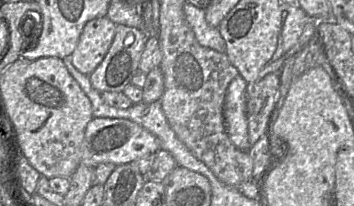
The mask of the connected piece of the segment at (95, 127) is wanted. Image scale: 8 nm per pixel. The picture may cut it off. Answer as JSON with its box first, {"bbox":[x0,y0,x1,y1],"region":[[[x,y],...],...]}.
{"bbox":[81,118,160,166],"region":[[[92,118],[87,124],[82,142],[81,164],[97,166],[101,163],[113,163],[116,166],[130,163],[160,149],[157,138],[141,125],[123,118]]]}

